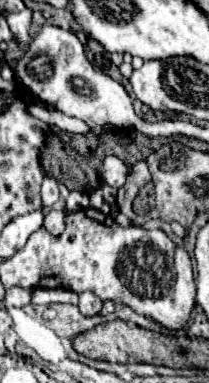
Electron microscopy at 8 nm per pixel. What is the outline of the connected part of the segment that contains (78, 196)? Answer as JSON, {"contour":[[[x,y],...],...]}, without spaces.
{"contour":[[[70,192],[68,200],[66,200],[68,210],[80,210],[80,208],[88,208],[88,194],[86,192]]]}

